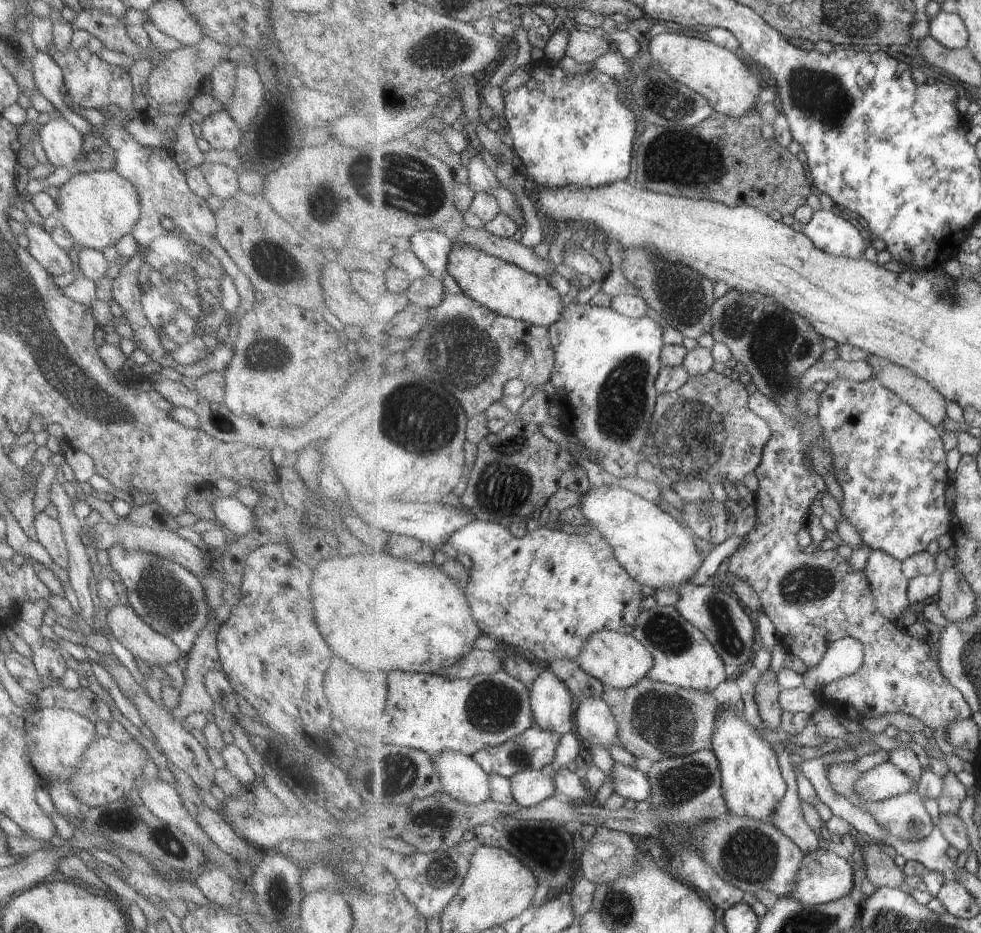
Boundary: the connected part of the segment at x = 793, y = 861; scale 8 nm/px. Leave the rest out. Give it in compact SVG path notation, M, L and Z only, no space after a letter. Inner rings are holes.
M725 815L700 825L690 835L692 846L698 846L703 858L728 883L744 892L770 890L780 897L791 895L806 854L775 825L751 817Z

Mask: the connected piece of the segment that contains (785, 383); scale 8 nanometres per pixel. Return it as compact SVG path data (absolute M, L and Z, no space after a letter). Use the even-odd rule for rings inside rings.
M730 289L715 301L712 317L715 342L725 343L734 358L746 367L757 390L772 399L785 417L796 421L802 431L802 442L806 447L804 461L808 463L808 469L821 476L830 472L839 482L836 456L819 416L811 416L800 409L800 399L805 392L802 379L823 356L823 337L804 316L789 311L776 298L739 289Z

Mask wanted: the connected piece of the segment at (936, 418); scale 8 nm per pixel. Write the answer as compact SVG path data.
M870 354L867 361L883 386L896 392L909 406L928 418L933 426L941 426L945 422L947 400L927 380L909 368L877 355Z

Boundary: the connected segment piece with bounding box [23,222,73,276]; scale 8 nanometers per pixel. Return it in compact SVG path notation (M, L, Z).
M23 224L25 238L28 240L27 252L41 265L50 276L72 272L73 264L67 253L51 240L50 234L37 226Z

